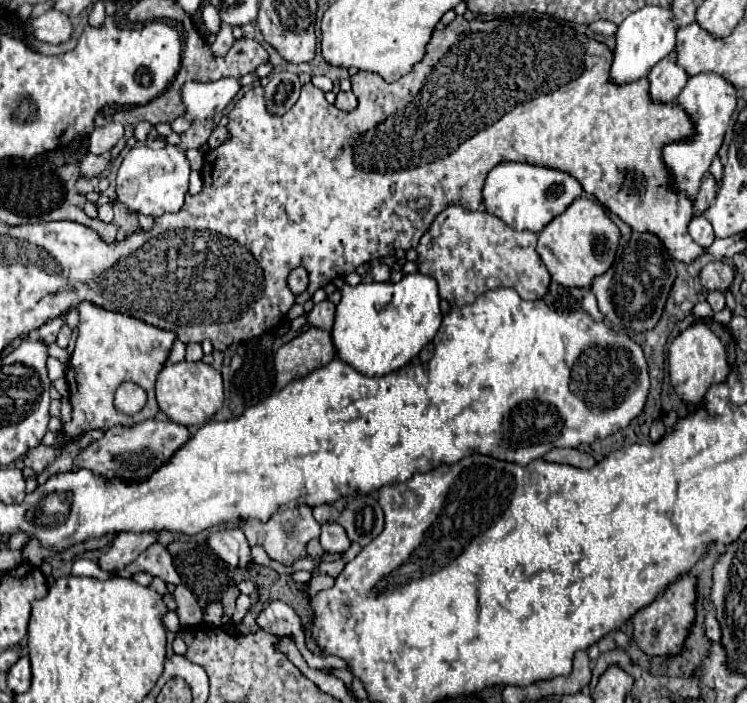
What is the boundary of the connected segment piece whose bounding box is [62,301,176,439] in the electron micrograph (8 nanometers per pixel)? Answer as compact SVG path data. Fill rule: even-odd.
M86 301L78 305L78 315L80 323L78 323L76 349L70 355L66 369L72 419L68 423L62 423L64 439L76 439L90 429L106 431L114 425L130 427L140 421L154 419L158 413L158 403L154 397L156 375L160 373L160 369L168 359L176 335L172 331L156 329L152 325L146 325L144 321L138 321L122 313L106 311ZM124 381L132 381L148 393L146 409L142 409L136 415L124 415L114 409L114 391Z

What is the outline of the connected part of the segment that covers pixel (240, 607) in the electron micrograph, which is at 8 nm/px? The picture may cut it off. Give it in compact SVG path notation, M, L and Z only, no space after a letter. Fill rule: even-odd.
M240 594L236 601L236 609L232 617L232 625L239 625L247 612L252 608L252 605L254 605L256 602L257 598Z

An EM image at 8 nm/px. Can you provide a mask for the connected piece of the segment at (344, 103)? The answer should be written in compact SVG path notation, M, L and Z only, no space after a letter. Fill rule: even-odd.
M340 91L338 93L338 97L336 97L336 107L338 109L342 109L342 111L352 111L354 107L358 105L358 101L356 101L356 95L352 93L352 91Z

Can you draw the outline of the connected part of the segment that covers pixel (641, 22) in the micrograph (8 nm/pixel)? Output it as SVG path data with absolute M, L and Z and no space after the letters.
M646 5L636 13L628 15L616 31L616 45L614 45L614 59L610 67L610 81L614 85L632 83L636 79L648 77L652 67L670 55L676 47L676 27L672 23L672 11L656 5Z

